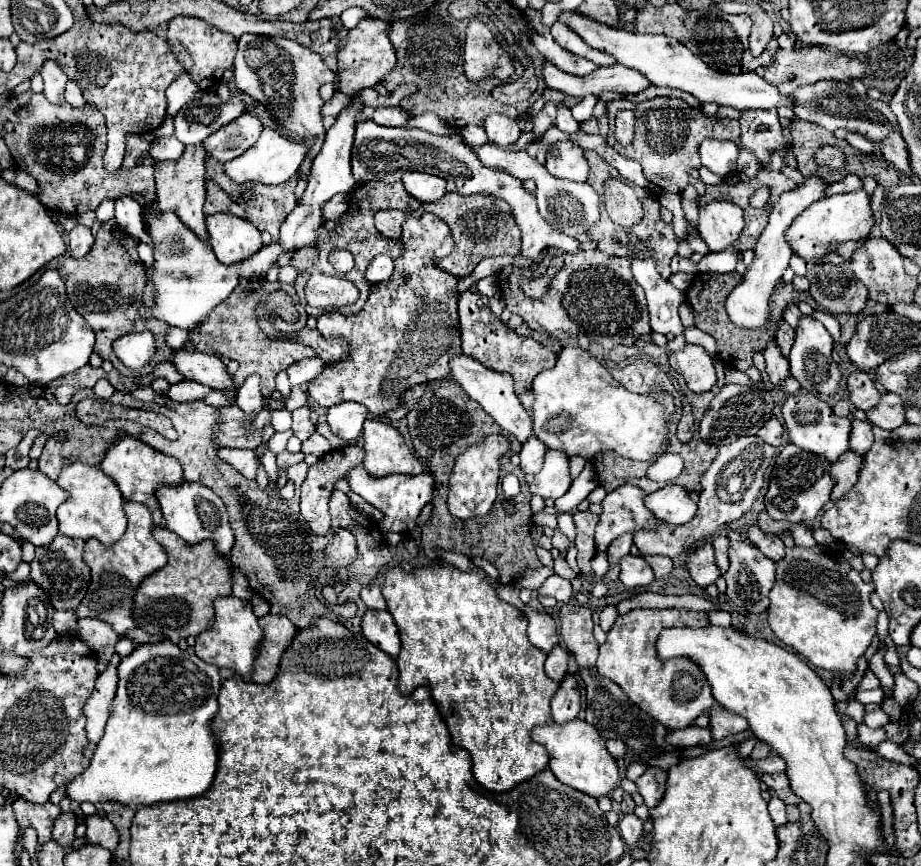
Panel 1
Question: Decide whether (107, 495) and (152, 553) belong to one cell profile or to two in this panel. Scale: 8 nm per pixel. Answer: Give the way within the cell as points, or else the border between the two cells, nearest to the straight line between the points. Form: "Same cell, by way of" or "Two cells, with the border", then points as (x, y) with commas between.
Two cells, with the border (85, 542), (88, 539), (97, 539), (104, 547), (112, 547), (114, 543), (117, 543), (122, 538), (127, 529), (127, 517), (123, 508), (124, 501)

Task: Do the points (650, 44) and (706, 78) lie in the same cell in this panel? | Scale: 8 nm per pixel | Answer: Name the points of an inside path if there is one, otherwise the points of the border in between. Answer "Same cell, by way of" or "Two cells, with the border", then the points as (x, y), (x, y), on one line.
Same cell, by way of (657, 51)

